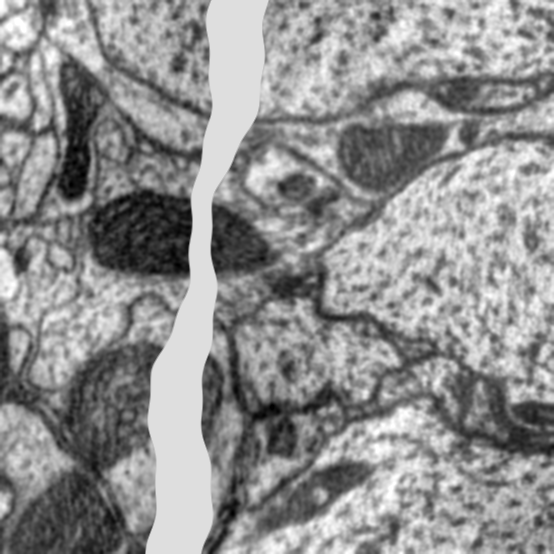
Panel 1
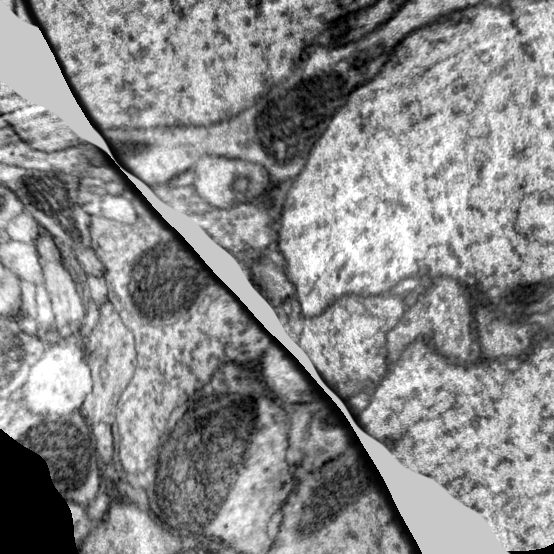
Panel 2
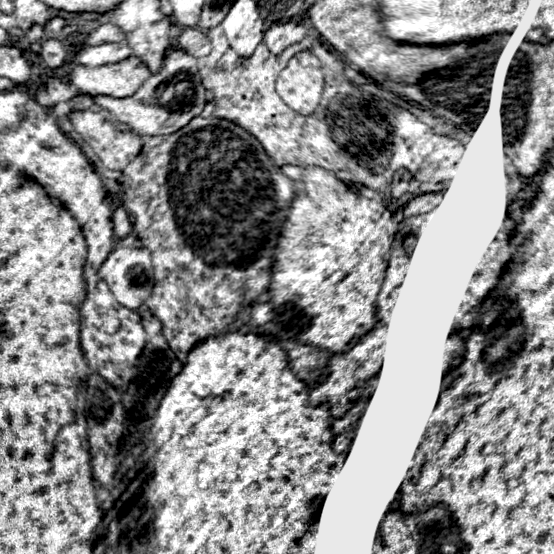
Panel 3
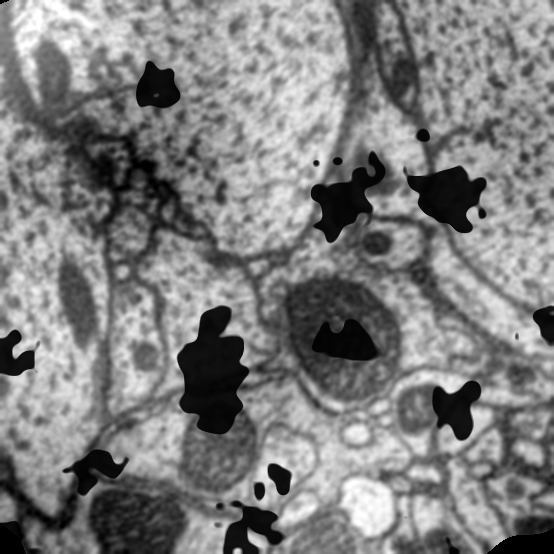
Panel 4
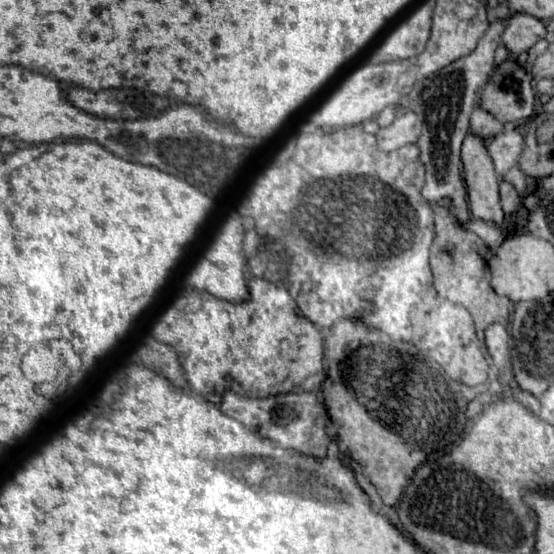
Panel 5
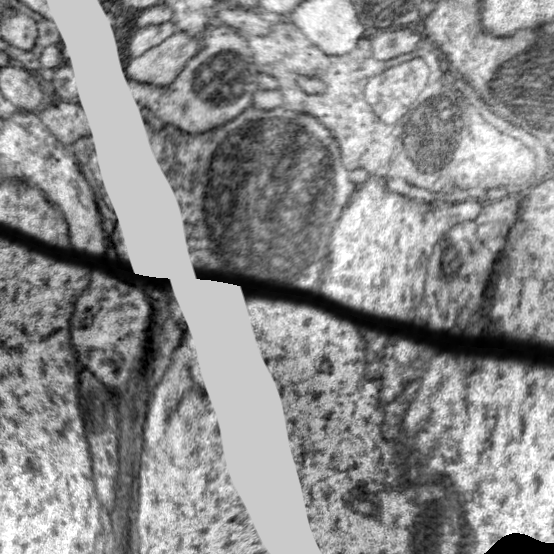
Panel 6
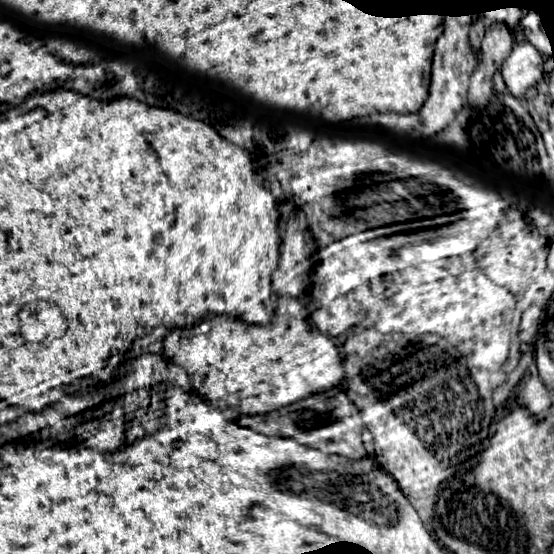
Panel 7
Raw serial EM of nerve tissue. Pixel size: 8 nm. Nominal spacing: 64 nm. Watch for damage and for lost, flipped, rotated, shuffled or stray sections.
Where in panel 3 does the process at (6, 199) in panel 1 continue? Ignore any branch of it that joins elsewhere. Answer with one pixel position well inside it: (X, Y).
(191, 39)

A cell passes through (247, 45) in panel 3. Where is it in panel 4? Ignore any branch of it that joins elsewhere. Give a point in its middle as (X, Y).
(369, 505)

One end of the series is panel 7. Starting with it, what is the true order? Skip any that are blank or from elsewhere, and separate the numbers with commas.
7, 2, 5, 1, 4, 6, 3

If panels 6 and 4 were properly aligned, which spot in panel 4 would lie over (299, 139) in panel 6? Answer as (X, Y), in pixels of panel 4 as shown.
(343, 381)

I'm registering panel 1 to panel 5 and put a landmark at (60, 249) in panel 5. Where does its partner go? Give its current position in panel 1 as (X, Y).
(532, 242)

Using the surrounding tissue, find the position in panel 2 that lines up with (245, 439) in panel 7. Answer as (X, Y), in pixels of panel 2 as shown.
(368, 418)

